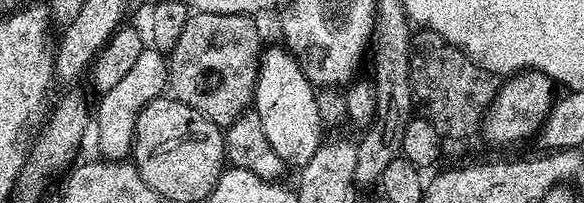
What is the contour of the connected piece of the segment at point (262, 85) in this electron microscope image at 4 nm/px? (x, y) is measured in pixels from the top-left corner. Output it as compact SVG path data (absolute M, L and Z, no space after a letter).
M280 45L277 46L271 47L270 50L268 47L262 53L252 105L263 124L263 132L267 132L267 140L271 140L271 148L279 152L286 167L300 168L311 160L311 156L315 155L323 141L317 90L313 83L307 80L303 68L292 54Z

